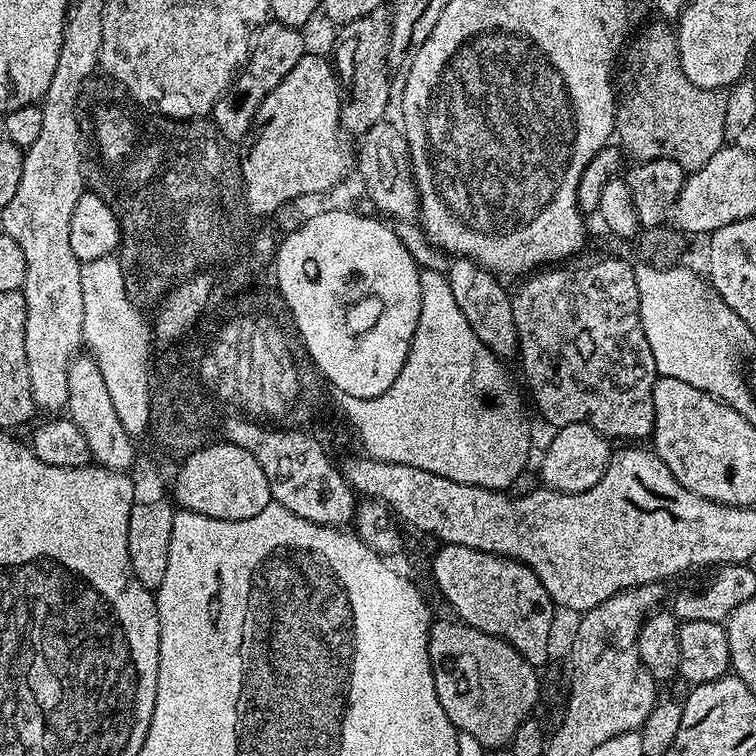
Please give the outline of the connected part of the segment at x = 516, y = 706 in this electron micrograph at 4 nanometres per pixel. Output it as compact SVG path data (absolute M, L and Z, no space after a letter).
M451 619L452 620L440 620L437 624L435 621L428 630L428 657L430 658L430 666L434 674L434 690L438 694L438 702L442 702L442 710L446 710L446 718L450 718L450 722L456 728L457 733L465 732L466 734L471 734L474 738L478 738L478 742L482 742L482 746L485 750L503 748L511 745L518 726L522 726L522 722L529 719L537 707L541 677L538 675L534 665L530 662L526 662L526 658L522 658L522 654L518 654L518 650L514 650L514 646L510 646L502 638L491 636L477 628L471 628L469 624L463 623L459 619Z

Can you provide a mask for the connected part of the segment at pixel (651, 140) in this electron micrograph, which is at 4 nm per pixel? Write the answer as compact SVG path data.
M648 22L631 37L634 46L622 52L624 69L619 69L614 80L616 93L615 139L619 147L630 146L634 158L657 160L660 156L678 162L685 173L692 173L709 162L719 148L726 144L724 125L727 98L723 91L705 90L694 86L682 70L675 31L667 23Z

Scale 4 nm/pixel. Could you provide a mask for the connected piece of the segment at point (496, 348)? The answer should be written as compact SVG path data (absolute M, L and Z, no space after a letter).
M456 258L451 263L452 265L446 268L450 291L454 294L454 302L458 302L458 310L466 314L470 330L474 330L478 342L486 345L494 355L500 357L501 361L508 362L511 356L513 359L517 355L518 345L510 292L500 285L503 283L493 273L486 271L482 265L475 264L472 260Z

